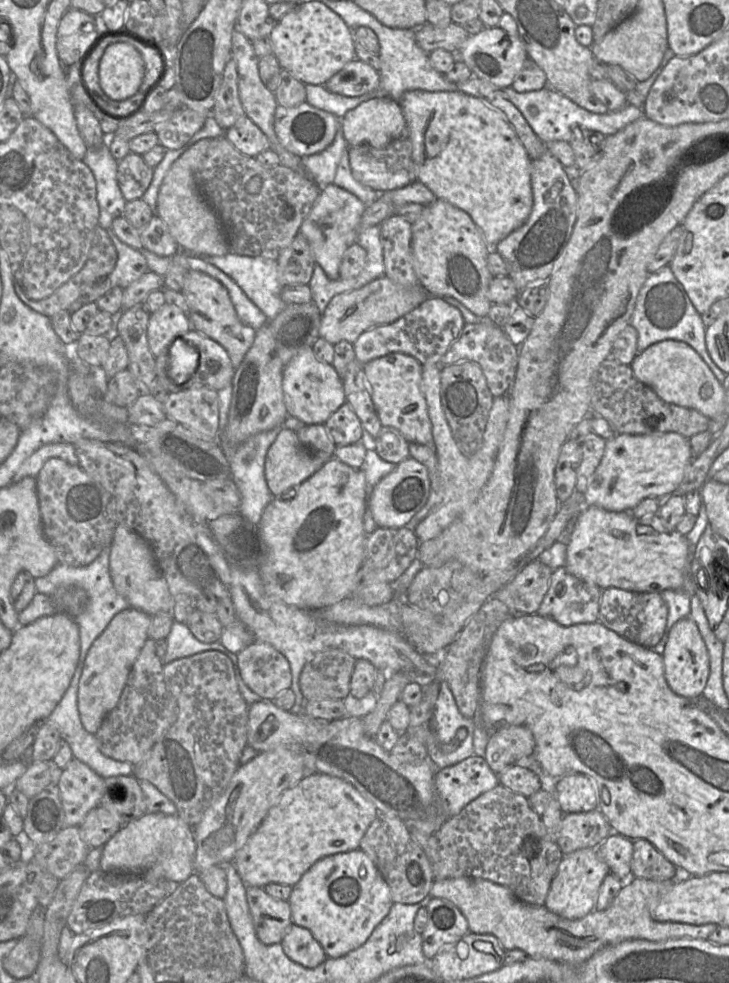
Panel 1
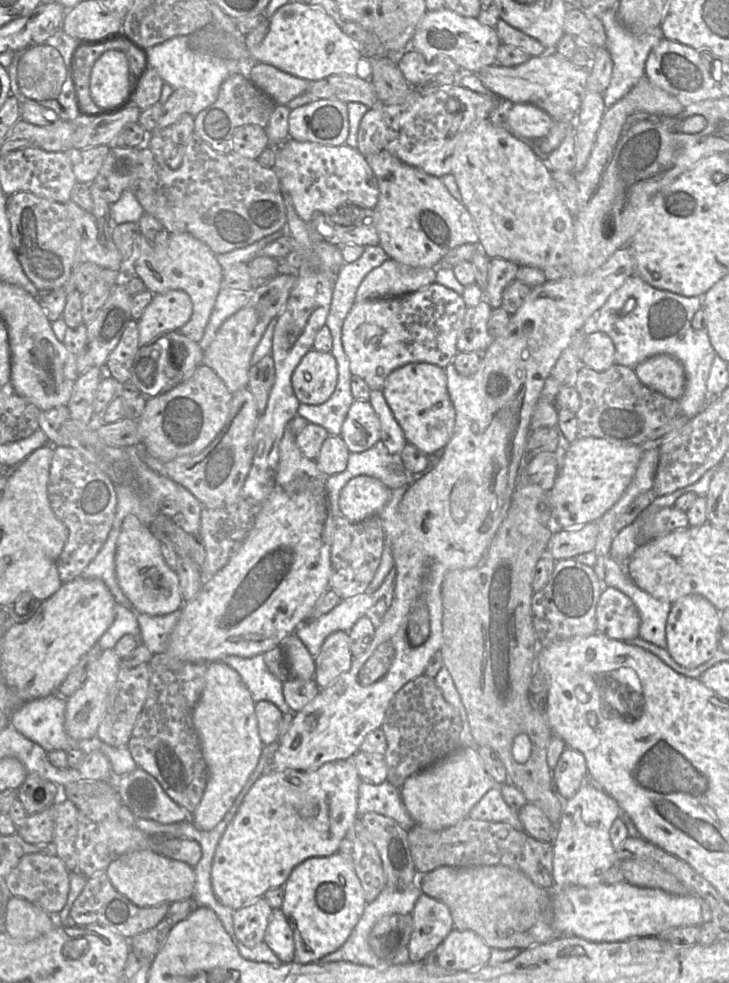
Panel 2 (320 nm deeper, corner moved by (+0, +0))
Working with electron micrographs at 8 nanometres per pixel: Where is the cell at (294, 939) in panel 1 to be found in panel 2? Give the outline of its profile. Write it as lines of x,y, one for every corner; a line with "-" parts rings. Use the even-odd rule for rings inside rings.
281,909
273,910
265,932
264,942
282,963
295,960
293,931

